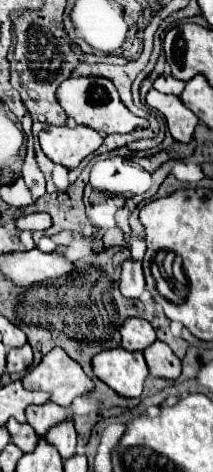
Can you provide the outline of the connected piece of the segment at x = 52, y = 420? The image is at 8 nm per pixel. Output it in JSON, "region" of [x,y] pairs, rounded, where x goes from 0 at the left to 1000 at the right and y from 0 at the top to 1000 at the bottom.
{"region":[[[221,852],[221,856],[192,856],[192,860],[164,860],[146,856],[127,869],[117,869],[117,881],[127,881],[127,898],[183,919],[183,924],[211,924],[211,915],[333,881],[333,869],[324,864],[296,864],[277,856],[249,856],[249,852]]]}

